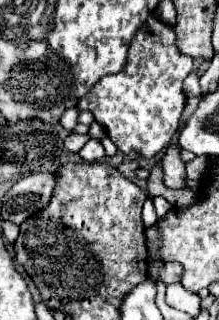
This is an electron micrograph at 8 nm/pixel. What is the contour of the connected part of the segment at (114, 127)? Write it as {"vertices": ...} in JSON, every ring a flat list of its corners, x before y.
{"vertices":[[152,16,144,24,144,30,132,40,128,66,118,74,104,76,76,108,92,112,94,120,106,130,120,152,128,154,134,150,142,158,152,158,170,144,178,130,180,112,186,104,182,82,190,72,192,58,178,50,172,26]]}

